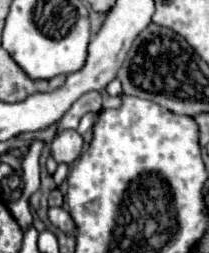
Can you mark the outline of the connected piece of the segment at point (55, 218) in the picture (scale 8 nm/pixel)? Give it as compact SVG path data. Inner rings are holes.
M49 208L49 220L59 230L63 230L67 234L75 234L75 224L73 224L69 212L65 212L63 208Z

